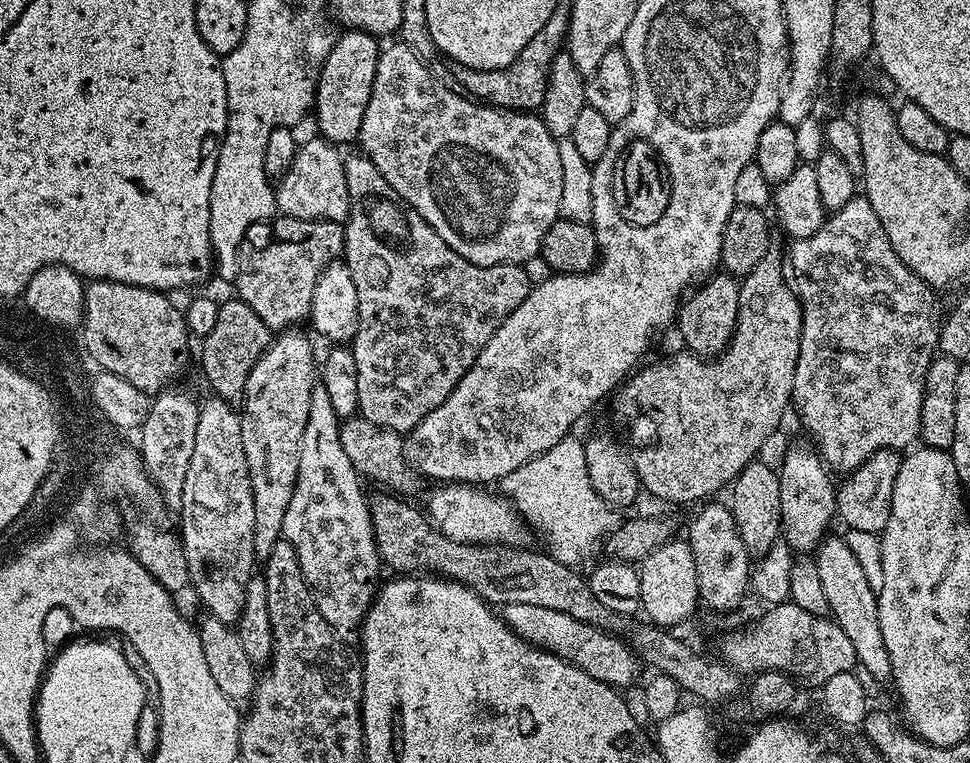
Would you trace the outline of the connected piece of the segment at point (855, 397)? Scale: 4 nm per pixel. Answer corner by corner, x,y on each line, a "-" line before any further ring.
863,194
853,196
850,202
846,202
846,206
835,209
825,219
824,225
814,234
810,234
807,243
812,246
815,244
836,244
836,268
824,268
824,256
820,252
790,253
789,251
787,253
786,264
790,269
790,280
794,285
797,298
800,300
801,310
804,312
801,350
798,351
798,362
794,370
791,403
794,405
794,412
796,408
797,414
800,415
801,422
808,427
809,434
816,439
814,441
815,447
818,449
825,465
832,470
837,468
841,474
847,474
882,448
904,450
917,443
920,435
926,370
940,347
940,324
938,323
938,316
936,320
935,308
937,293
922,277
917,276
915,272
911,272
902,262
902,258
898,258
894,246
890,246
890,238
886,234
886,230
882,230
882,222
878,218
878,214
874,214
874,206
870,206
867,196

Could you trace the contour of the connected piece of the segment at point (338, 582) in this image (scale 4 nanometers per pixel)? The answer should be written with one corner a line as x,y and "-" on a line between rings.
317,382
310,394
310,418
306,418
306,430
302,433
302,450
298,454
298,478
294,494
290,498
290,506
286,506
282,536
291,542
298,554
298,566
302,566
308,589
316,600
316,609
322,614
322,618
326,618
337,637
352,642
355,636
357,639
368,608
376,598
382,561
380,552
376,549
376,535
368,509
370,500
367,495
364,497
364,488
360,485
362,477
350,462
346,450
342,450
341,423
341,417
334,414
334,406
330,406
330,394
326,394
323,386

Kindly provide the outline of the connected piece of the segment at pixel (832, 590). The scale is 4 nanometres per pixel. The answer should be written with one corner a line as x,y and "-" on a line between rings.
840,534
832,535
825,535
814,553
829,613
834,617
836,624
842,626
846,638
850,638
850,643
854,645
857,664
866,666
866,670
870,670
870,674
874,674
874,678
878,678
882,686
887,685
892,679
892,667
886,642
882,639
882,622
878,622
878,592
870,588
865,571
855,558
854,551
847,545
845,537

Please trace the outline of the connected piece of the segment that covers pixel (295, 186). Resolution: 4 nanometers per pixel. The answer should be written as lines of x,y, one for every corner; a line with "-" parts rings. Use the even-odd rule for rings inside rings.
323,138
308,140
299,145
294,154
293,161
275,185
277,209
285,216
302,218
303,220
335,220
344,222
348,219
348,211
352,209
350,194
346,186
345,157
340,156
341,149
333,146
330,141

